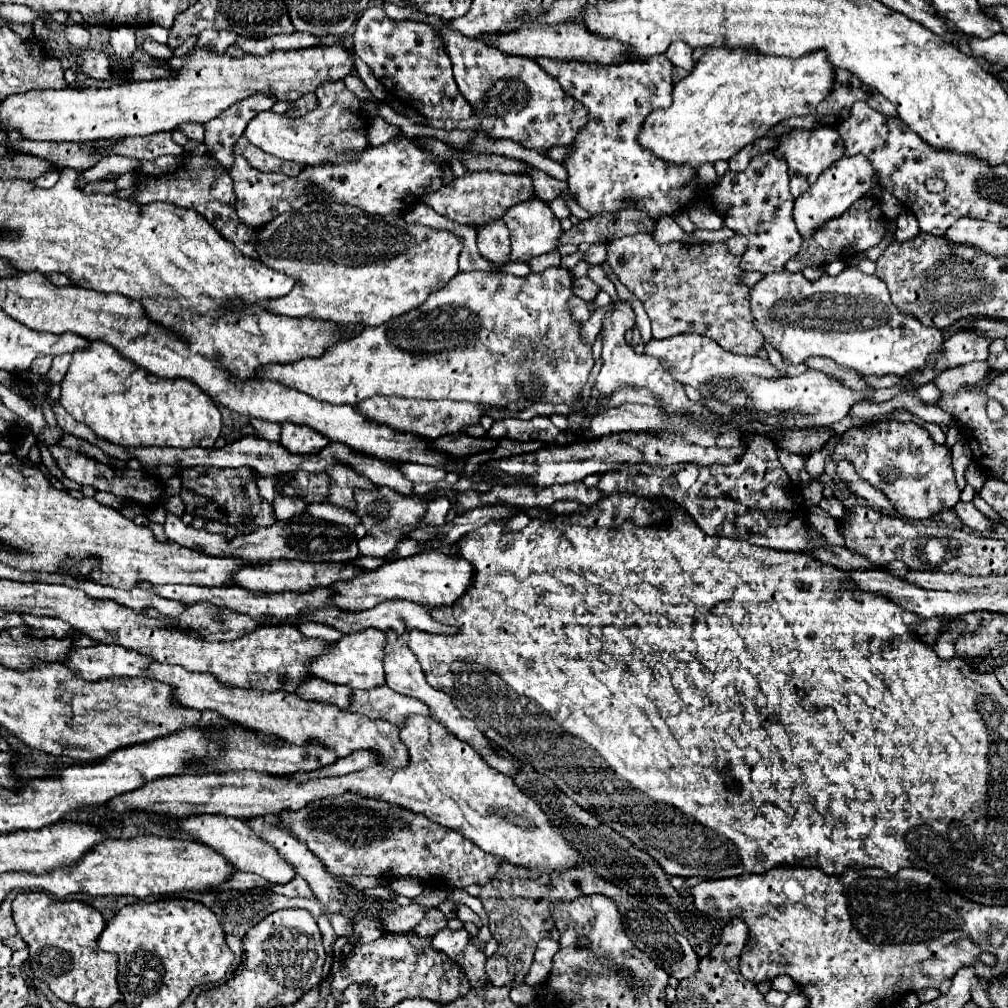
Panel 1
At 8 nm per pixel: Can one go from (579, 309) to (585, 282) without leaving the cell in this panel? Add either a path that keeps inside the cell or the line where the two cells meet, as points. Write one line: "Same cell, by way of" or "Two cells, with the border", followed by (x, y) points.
Two cells, with the border (573, 295), (574, 297), (579, 297), (581, 300), (584, 300), (589, 305), (590, 313)

